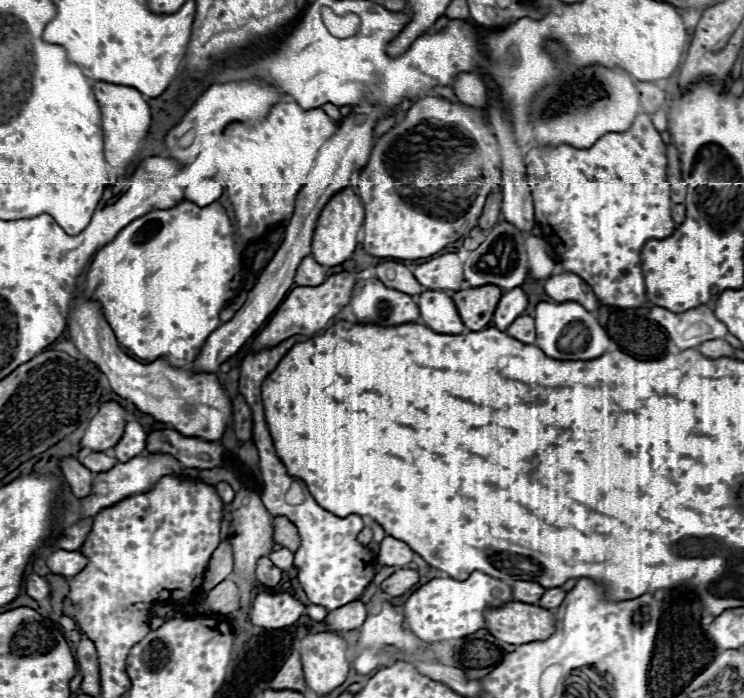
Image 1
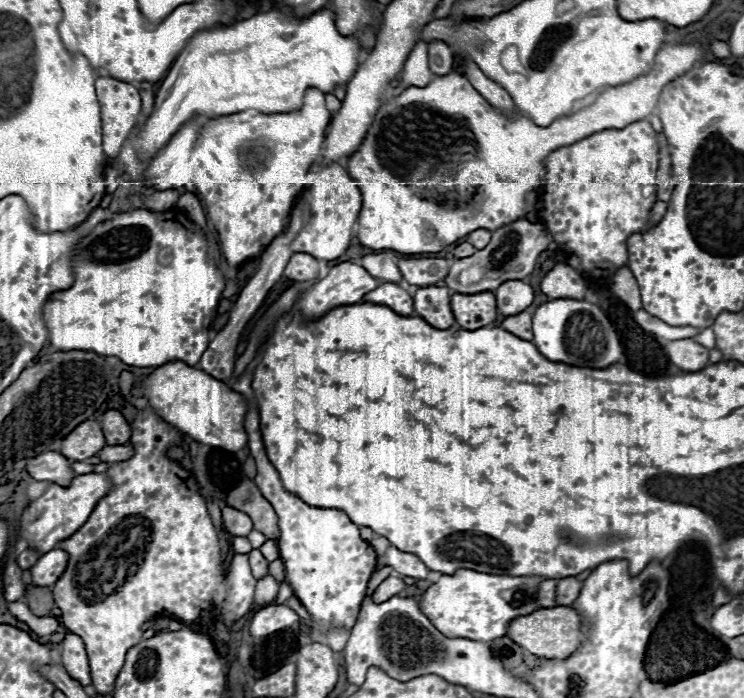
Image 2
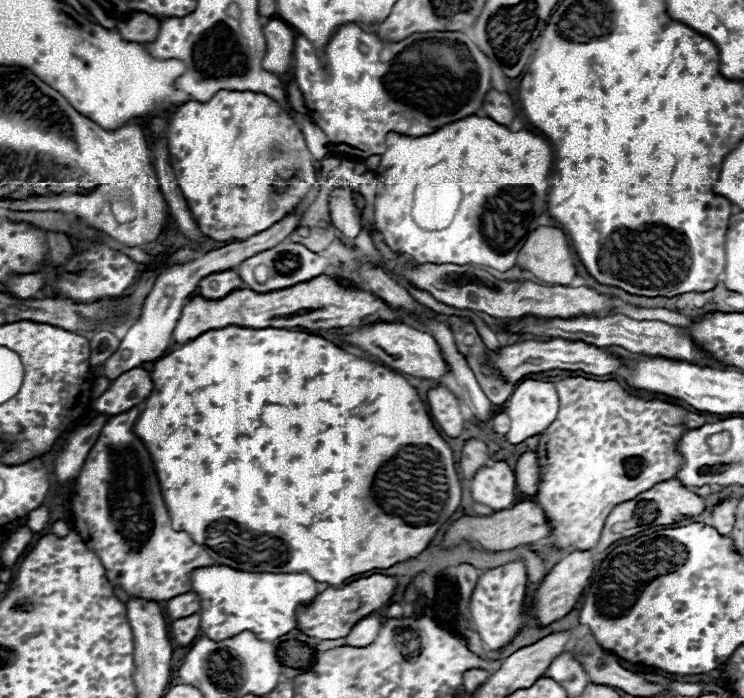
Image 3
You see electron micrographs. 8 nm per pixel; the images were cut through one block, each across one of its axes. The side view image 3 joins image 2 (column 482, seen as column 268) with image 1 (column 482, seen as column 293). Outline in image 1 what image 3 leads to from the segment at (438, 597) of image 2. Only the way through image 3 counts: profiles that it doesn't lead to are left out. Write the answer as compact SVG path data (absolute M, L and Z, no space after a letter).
M472 572L468 580L454 578L434 578L428 584L420 586L404 604L404 628L416 634L420 640L452 640L474 634L484 624L486 608L500 608L506 602L512 602L512 586L496 580L482 572Z

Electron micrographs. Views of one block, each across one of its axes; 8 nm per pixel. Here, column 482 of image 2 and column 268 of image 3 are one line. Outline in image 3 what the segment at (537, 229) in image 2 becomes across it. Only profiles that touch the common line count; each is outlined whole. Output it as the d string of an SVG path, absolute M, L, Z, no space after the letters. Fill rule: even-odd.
M290 238L282 240L280 244L276 244L274 248L268 248L264 252L258 252L256 256L252 258L246 258L240 266L238 266L238 274L240 278L250 286L250 290L256 290L256 292L272 292L272 290L282 290L282 288L290 288L294 284L300 284L300 282L308 282L316 276L320 276L328 266L332 264L332 260L324 258L324 256L318 256L314 254L312 250L308 250L304 244L300 242L292 242ZM258 266L264 266L268 270L268 278L264 282L258 282L256 280L256 268Z

